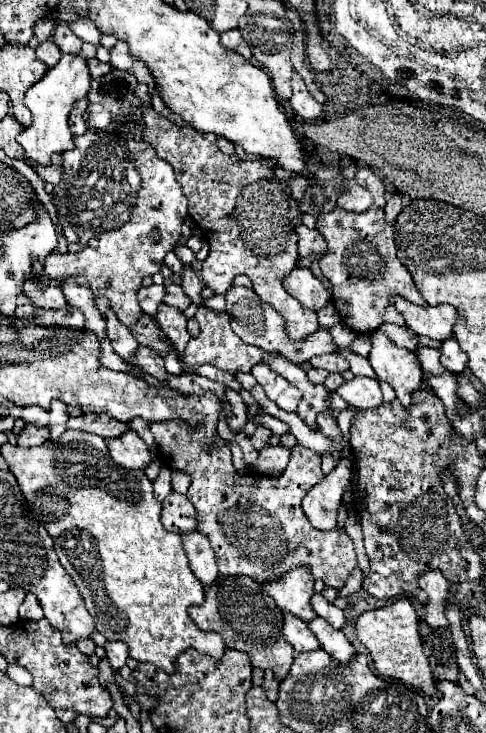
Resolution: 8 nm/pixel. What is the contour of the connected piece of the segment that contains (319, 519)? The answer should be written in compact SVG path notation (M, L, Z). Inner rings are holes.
M342 457L336 467L330 471L330 475L316 485L316 489L310 489L308 497L302 501L302 509L312 523L312 527L328 531L336 527L336 511L342 501L342 493L350 487L350 483L356 479L356 467L350 457Z

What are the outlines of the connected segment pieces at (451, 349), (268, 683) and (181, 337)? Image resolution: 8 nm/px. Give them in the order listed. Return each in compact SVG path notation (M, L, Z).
M448 337L444 343L442 343L442 349L440 349L442 357L442 365L452 371L452 373L462 373L464 367L466 367L466 353L460 349L458 341L454 337Z
M270 669L264 671L262 687L264 687L264 691L266 691L266 695L268 695L270 701L276 701L276 697L278 697L278 683L280 683L280 681L276 681L276 677L274 677L274 673L272 673Z
M160 303L158 305L158 313L154 315L154 319L160 325L160 329L164 331L164 335L176 345L176 349L180 349L180 355L178 357L182 359L184 347L190 341L188 331L186 331L186 317L182 315L182 311L172 309L172 307Z

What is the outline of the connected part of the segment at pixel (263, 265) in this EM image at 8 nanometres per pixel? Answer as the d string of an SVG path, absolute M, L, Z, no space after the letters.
M146 85L136 87L136 97L142 101L144 109L142 139L156 149L160 159L168 161L174 167L176 181L180 183L188 199L188 213L200 229L202 239L210 245L210 255L204 259L200 271L204 285L214 293L226 293L234 277L248 275L256 295L284 317L286 333L292 341L302 341L308 335L316 333L320 329L316 321L316 311L302 307L282 287L282 279L296 267L298 261L298 237L292 237L292 233L288 233L284 249L276 249L276 253L256 253L256 249L252 249L252 245L248 245L248 241L240 237L240 217L236 217L240 193L244 193L248 185L256 185L256 181L272 181L272 165L266 159L244 161L236 155L224 155L216 145L216 135L206 135L192 127L176 127L170 119L158 115L152 109Z

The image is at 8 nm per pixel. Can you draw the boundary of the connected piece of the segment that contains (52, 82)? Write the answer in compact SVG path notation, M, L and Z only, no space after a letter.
M62 55L62 61L58 61L58 65L48 69L48 73L26 91L24 105L32 111L32 125L26 127L16 137L16 141L24 147L26 163L30 167L36 163L50 165L52 153L56 153L56 151L62 153L66 149L72 149L74 141L72 141L72 131L68 127L68 113L76 99L88 95L90 81L92 81L92 77L88 73L86 59L82 59L80 55Z

